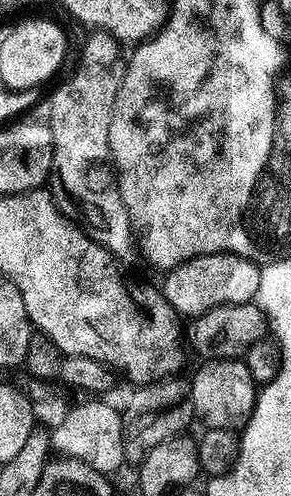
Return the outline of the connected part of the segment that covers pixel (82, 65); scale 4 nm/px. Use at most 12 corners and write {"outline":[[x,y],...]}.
{"outline":[[90,33],[50,96],[53,173],[69,221],[114,256],[135,250],[109,159],[127,65]]}

